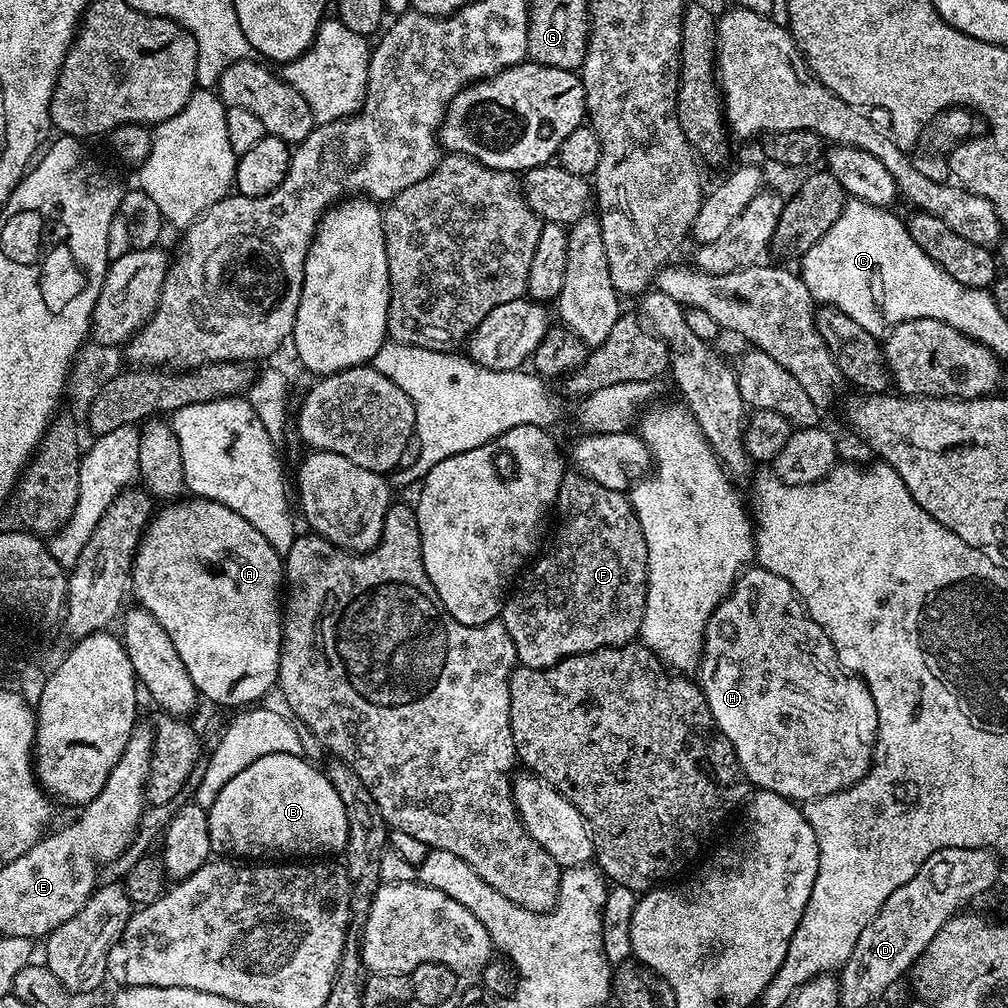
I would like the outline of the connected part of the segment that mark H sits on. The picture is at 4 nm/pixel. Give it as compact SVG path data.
M752 566L741 572L736 585L708 619L708 625L704 631L704 655L700 657L698 669L698 683L710 706L710 714L714 714L714 722L734 746L740 768L748 777L749 785L757 789L785 796L787 800L793 802L817 800L835 792L842 792L851 784L857 784L872 764L872 754L876 750L878 710L874 706L874 698L870 694L868 685L860 677L853 676L841 666L830 638L824 633L822 626L818 626L818 622L814 622L812 615L804 609L804 604L790 586L790 582L786 582L786 578L778 578L778 574L770 570Z

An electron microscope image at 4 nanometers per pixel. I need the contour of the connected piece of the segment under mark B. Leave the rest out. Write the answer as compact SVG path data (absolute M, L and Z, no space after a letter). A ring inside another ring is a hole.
M266 754L266 758L250 762L242 774L230 778L206 809L213 853L228 858L252 858L248 856L260 851L269 852L272 858L328 858L331 852L343 853L348 846L346 806L327 775L306 761L304 756L294 754Z

